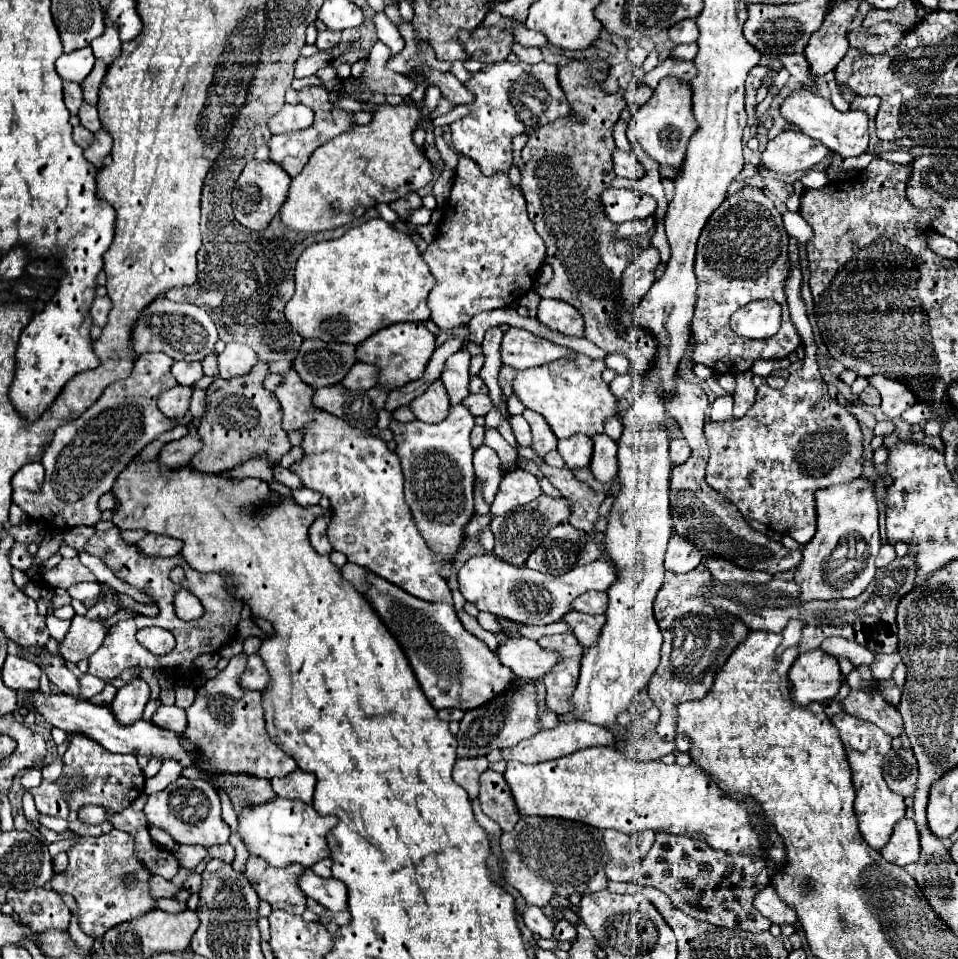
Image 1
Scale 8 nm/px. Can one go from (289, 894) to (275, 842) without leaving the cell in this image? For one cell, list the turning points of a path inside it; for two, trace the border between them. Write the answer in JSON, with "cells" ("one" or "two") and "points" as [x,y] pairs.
{"cells":"two","points":[[251,855],[259,856],[275,867],[286,867],[293,863],[301,864],[304,867]]}

